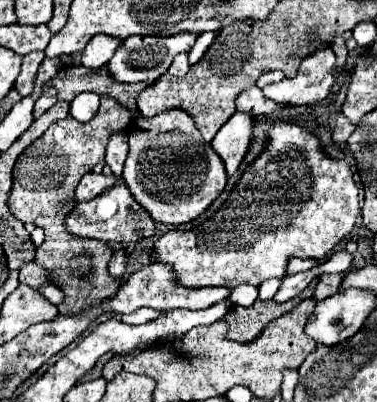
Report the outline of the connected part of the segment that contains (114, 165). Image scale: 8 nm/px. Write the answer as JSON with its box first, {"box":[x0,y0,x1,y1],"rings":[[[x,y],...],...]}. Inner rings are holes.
{"box":[105,130,129,178],"rings":[[[119,130],[117,134],[113,134],[113,138],[109,140],[107,144],[107,150],[105,150],[105,162],[111,166],[113,174],[117,178],[121,178],[121,172],[123,172],[123,162],[129,154],[129,144],[127,144],[127,130]]]}

